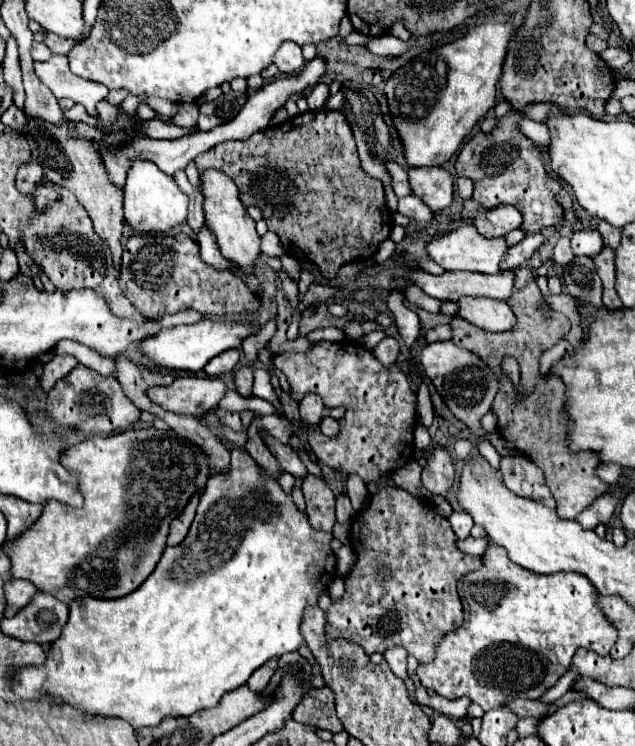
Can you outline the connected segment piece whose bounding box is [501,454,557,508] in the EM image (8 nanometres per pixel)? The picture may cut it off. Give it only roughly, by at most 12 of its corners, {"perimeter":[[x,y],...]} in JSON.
{"perimeter":[[503,456],[505,486],[555,508],[543,470],[525,456]]}

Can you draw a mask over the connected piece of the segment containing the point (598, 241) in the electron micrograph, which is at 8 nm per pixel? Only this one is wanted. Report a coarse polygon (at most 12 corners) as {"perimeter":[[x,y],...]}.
{"perimeter":[[597,230],[571,234],[575,256],[597,256],[603,238]]}

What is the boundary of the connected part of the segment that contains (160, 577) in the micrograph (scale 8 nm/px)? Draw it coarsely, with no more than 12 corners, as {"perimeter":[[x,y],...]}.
{"perimeter":[[245,450],[131,596],[75,600],[19,696],[133,728],[305,644],[335,578]]}

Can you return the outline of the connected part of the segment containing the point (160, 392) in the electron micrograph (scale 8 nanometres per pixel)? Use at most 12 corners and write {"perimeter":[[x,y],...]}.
{"perimeter":[[183,376],[147,396],[175,414],[205,416],[227,394],[221,378]]}

